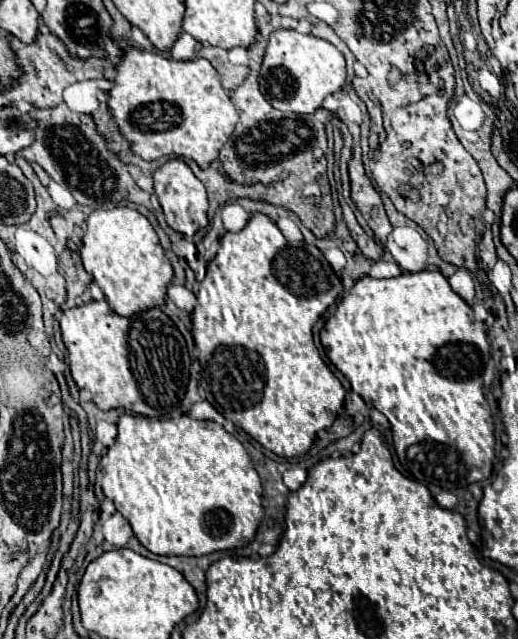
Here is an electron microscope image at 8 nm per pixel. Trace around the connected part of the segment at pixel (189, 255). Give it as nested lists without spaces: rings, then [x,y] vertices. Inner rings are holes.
[[[181,239],[173,244],[172,250],[178,257],[185,259],[188,263],[194,262],[197,259],[196,245],[189,239]]]

